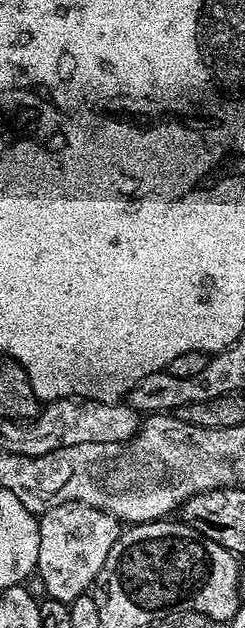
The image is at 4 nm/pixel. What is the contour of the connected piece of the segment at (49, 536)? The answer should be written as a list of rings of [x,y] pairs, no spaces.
[[[84,506],[81,535],[71,535],[71,527],[53,527],[51,519],[45,519],[40,524],[36,574],[41,575],[44,594],[48,598],[71,604],[96,583],[99,569],[103,569],[103,563],[107,561],[107,553],[111,553],[111,545],[115,545],[117,536],[123,530],[122,524],[106,512],[85,511]]]

